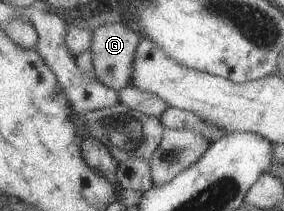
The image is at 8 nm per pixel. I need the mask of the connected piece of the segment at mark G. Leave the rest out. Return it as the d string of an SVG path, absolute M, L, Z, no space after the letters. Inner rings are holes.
M125 23L96 26L91 58L97 78L106 86L122 90L132 83L134 59L143 35Z

